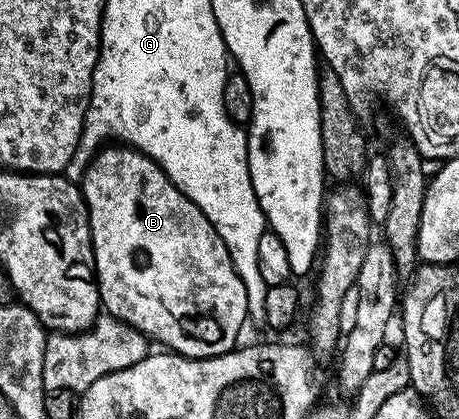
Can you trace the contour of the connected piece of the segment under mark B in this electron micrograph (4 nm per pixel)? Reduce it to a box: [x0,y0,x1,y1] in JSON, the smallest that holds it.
[82,143,249,357]

